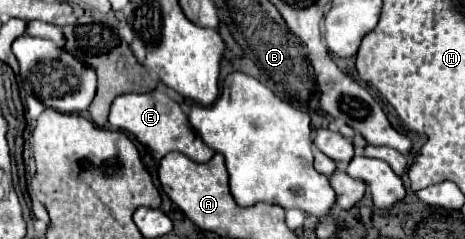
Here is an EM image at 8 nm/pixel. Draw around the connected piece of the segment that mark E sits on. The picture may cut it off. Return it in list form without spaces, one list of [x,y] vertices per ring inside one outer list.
[[[157,89],[151,93],[145,93],[145,95],[135,95],[135,93],[119,95],[111,105],[109,125],[113,129],[131,133],[141,145],[145,145],[151,151],[151,155],[155,159],[163,159],[167,153],[179,151],[197,163],[209,161],[209,147],[189,125],[183,109],[173,99],[169,99],[165,93],[159,93]]]

